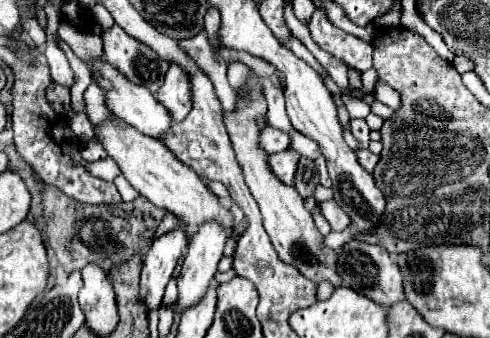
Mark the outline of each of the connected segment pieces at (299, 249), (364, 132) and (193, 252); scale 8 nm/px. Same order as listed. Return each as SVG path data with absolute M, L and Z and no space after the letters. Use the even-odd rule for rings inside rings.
M252 75L248 79L248 95L250 95L250 103L244 103L244 99L238 99L238 109L234 113L226 113L224 121L228 127L228 135L232 141L232 147L236 151L236 159L244 171L246 177L246 185L250 189L250 193L254 195L260 213L264 217L264 229L278 253L278 257L288 263L294 265L304 277L308 277L314 283L320 281L330 281L336 289L342 287L342 279L336 273L336 253L332 249L328 249L324 245L324 237L320 235L320 231L316 229L310 211L304 207L302 197L296 193L294 187L284 185L282 181L276 181L276 177L272 177L272 171L266 165L266 155L260 153L258 147L258 135L260 135L260 127L256 125L256 119L266 115L266 99L262 95L262 87L260 87L260 79L256 75Z
M352 119L352 131L354 131L354 137L358 139L356 151L358 151L358 149L366 149L368 143L370 143L370 137L368 137L370 131L368 131L366 121L364 121L364 119Z
M212 223L200 225L198 233L192 235L184 265L182 265L180 275L178 275L178 301L176 301L176 311L178 313L184 313L186 309L194 307L206 295L208 283L210 283L210 279L216 273L218 261L222 259L222 251L224 251L226 239L228 239L228 233L224 233L224 229L220 229L220 225L212 225Z

